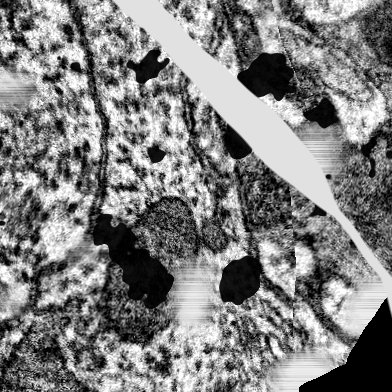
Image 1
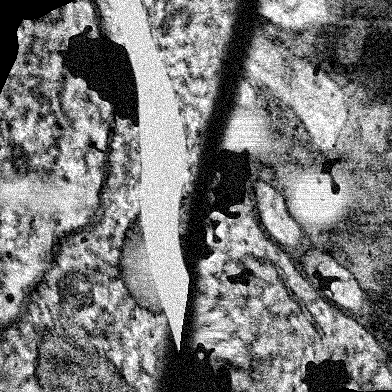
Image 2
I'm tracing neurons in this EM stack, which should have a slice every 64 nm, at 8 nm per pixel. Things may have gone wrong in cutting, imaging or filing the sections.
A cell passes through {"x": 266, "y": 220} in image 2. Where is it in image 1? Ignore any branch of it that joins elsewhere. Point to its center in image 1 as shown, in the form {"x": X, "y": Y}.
{"x": 286, "y": 274}

